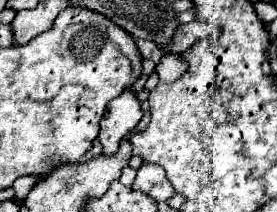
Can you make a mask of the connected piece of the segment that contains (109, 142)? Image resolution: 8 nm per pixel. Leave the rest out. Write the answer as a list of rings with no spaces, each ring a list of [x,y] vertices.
[[[126,88],[122,96],[114,98],[108,104],[108,110],[100,124],[100,136],[98,140],[104,146],[104,154],[114,154],[118,150],[120,140],[140,122],[142,108],[140,100],[136,98],[136,92],[132,88]]]

